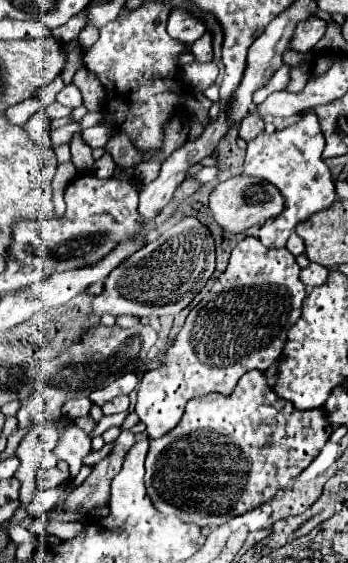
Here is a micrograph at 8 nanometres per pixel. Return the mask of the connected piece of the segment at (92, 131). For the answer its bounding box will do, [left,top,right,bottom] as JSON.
[81,123,113,149]

